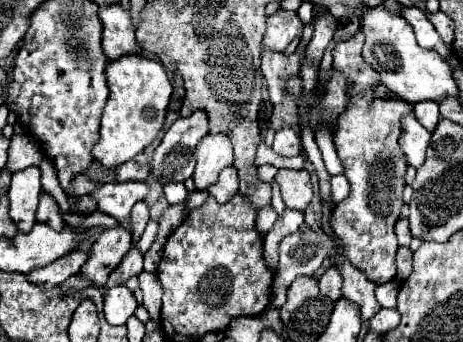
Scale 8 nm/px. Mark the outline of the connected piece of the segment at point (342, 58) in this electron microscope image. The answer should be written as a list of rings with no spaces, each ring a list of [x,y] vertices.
[[[359,31],[353,39],[343,41],[333,51],[333,67],[355,81],[351,87],[351,103],[347,111],[339,117],[339,129],[335,133],[337,155],[345,165],[345,177],[351,183],[351,193],[345,201],[333,207],[331,227],[339,239],[345,255],[361,271],[367,273],[367,279],[373,279],[377,285],[387,283],[395,277],[395,253],[399,243],[395,239],[395,221],[399,219],[403,201],[403,175],[407,163],[401,155],[399,135],[401,135],[401,117],[413,109],[411,103],[403,101],[383,101],[367,99],[371,97],[369,87],[379,81],[379,75],[365,63],[361,57],[363,33]]]

